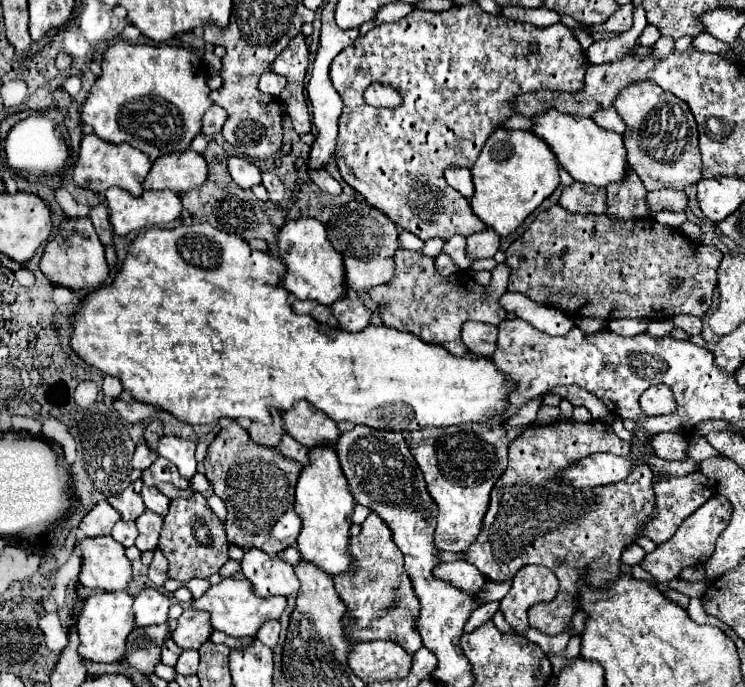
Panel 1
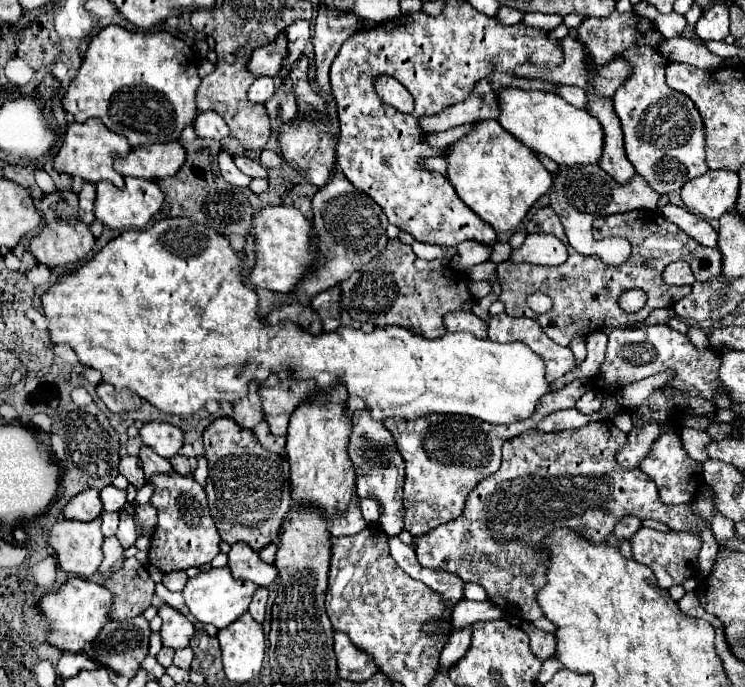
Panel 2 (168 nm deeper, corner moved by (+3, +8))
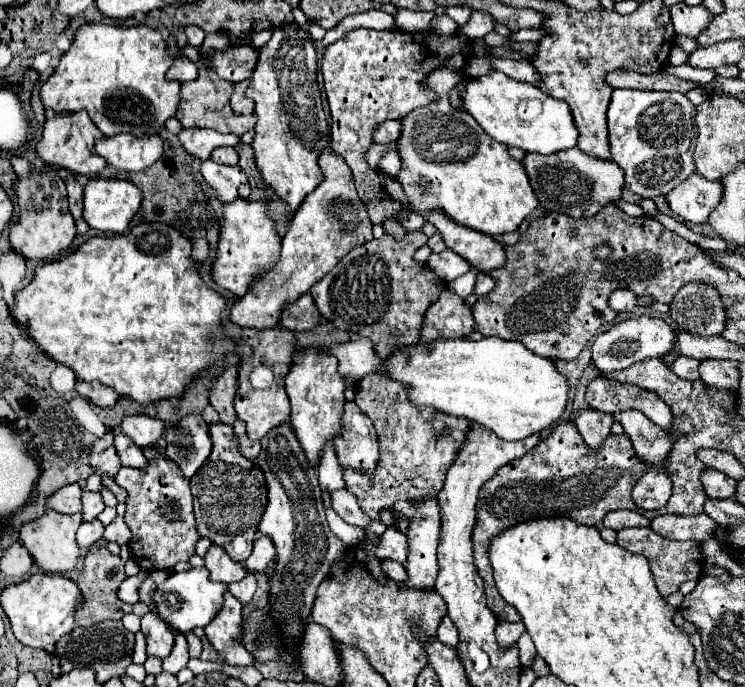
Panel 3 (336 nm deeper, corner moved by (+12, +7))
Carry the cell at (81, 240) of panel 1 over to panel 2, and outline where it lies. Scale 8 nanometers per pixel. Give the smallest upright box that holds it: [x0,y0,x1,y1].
[29,189,95,269]

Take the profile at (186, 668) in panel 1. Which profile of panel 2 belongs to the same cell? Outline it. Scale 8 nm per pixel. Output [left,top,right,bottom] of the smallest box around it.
[173,647,193,669]

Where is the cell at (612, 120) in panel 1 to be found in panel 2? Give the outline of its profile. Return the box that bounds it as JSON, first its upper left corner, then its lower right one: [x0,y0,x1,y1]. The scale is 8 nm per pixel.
[553,85,587,109]

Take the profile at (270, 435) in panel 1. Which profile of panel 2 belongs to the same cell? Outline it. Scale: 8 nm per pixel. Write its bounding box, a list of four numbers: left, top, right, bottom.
[233,383,263,429]

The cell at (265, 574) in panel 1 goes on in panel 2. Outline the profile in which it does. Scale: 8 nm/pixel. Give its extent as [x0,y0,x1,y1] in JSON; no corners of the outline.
[227,542,277,587]

